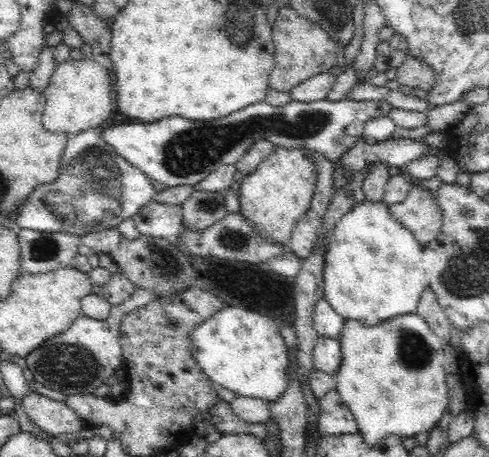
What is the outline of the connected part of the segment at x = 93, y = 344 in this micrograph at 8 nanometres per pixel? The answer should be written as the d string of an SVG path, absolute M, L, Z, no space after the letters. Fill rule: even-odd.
M135 287L134 293L120 307L110 309L106 320L84 315L75 319L64 333L47 339L26 357L27 368L32 371L35 382L51 390L62 391L68 396L92 394L117 369L124 368L119 330L124 314L145 306L154 298L158 297Z

